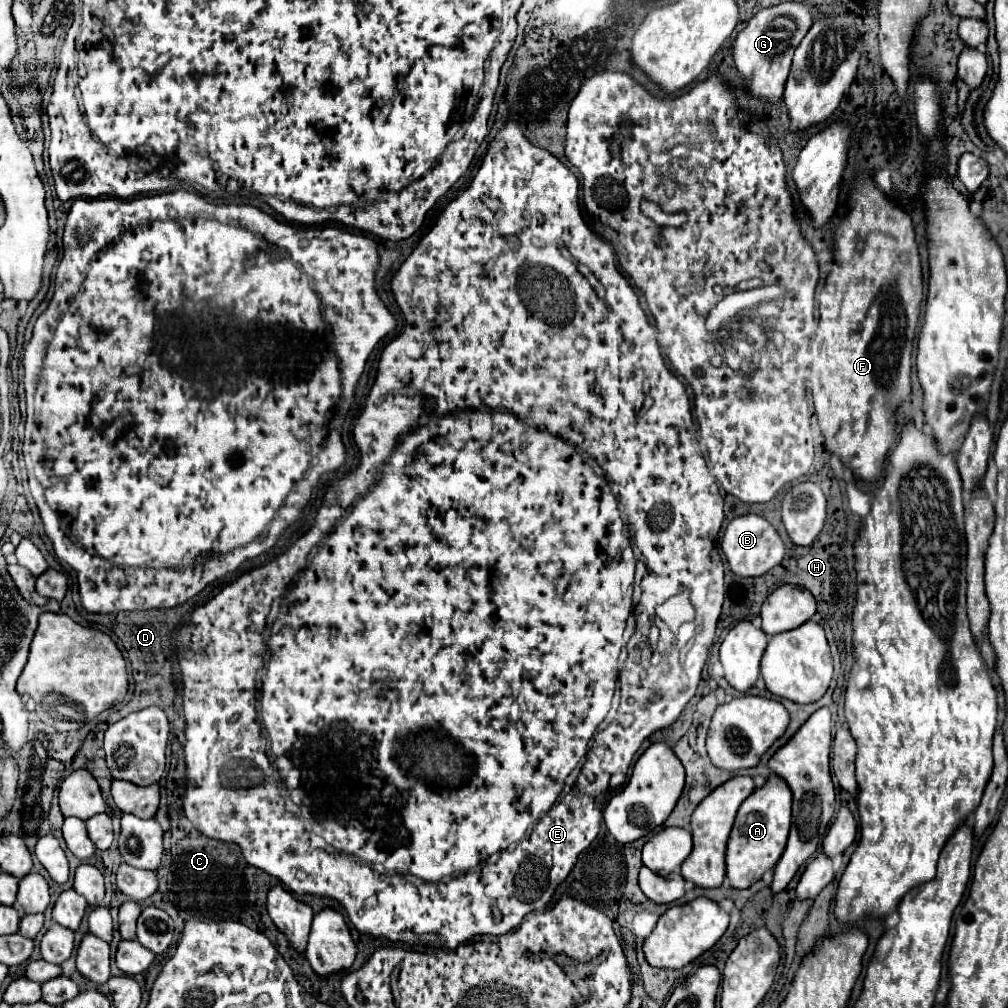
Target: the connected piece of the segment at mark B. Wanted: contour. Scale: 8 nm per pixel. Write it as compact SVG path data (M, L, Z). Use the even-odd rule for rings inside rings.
M749 513L749 515L741 515L741 517L733 519L727 525L725 535L721 539L721 551L725 553L729 567L735 575L739 575L739 577L761 577L767 571L771 571L775 565L781 563L781 559L785 555L785 545L769 521L765 521L759 515Z

